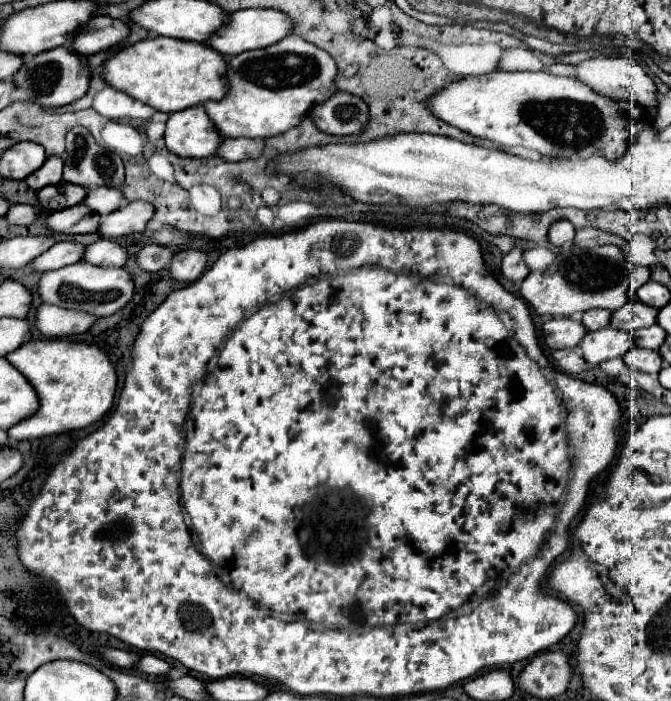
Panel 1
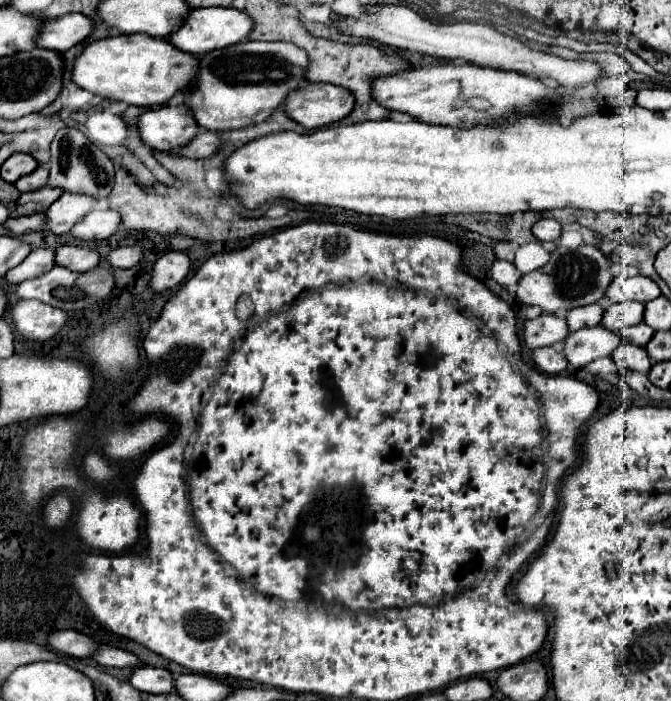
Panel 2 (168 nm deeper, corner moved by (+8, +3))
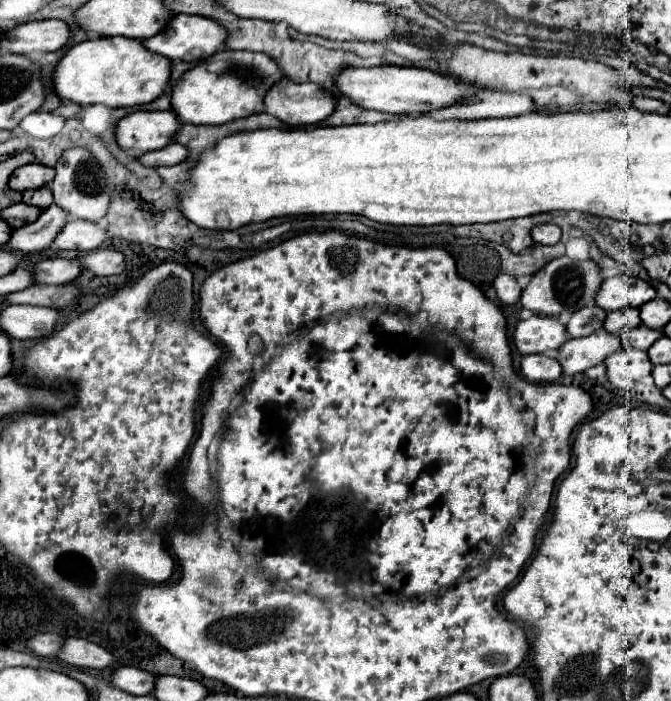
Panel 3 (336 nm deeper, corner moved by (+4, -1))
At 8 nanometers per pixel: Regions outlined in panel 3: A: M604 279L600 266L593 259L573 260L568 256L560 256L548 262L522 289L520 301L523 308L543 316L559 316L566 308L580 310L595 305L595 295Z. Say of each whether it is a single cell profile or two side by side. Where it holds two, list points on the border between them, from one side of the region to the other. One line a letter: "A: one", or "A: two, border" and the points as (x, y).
A: one

